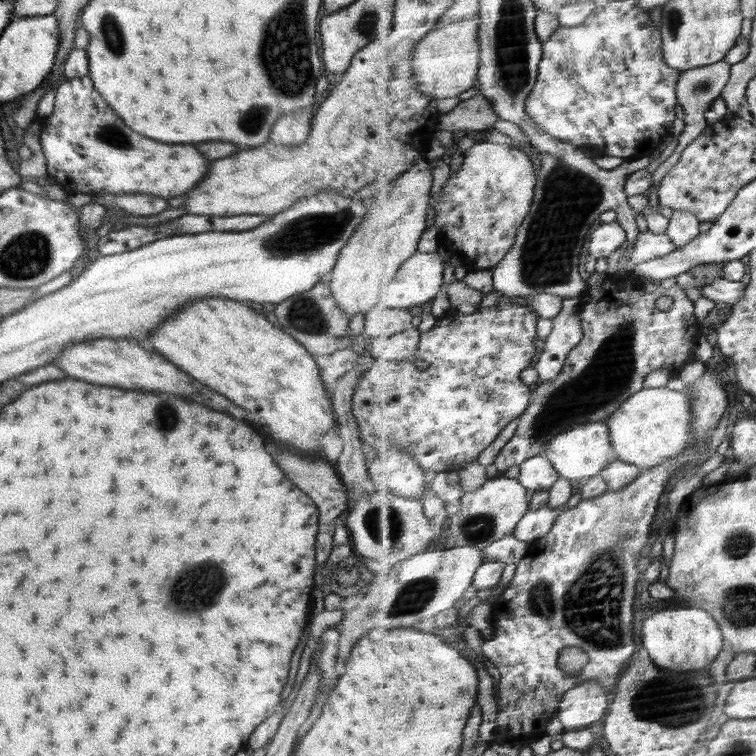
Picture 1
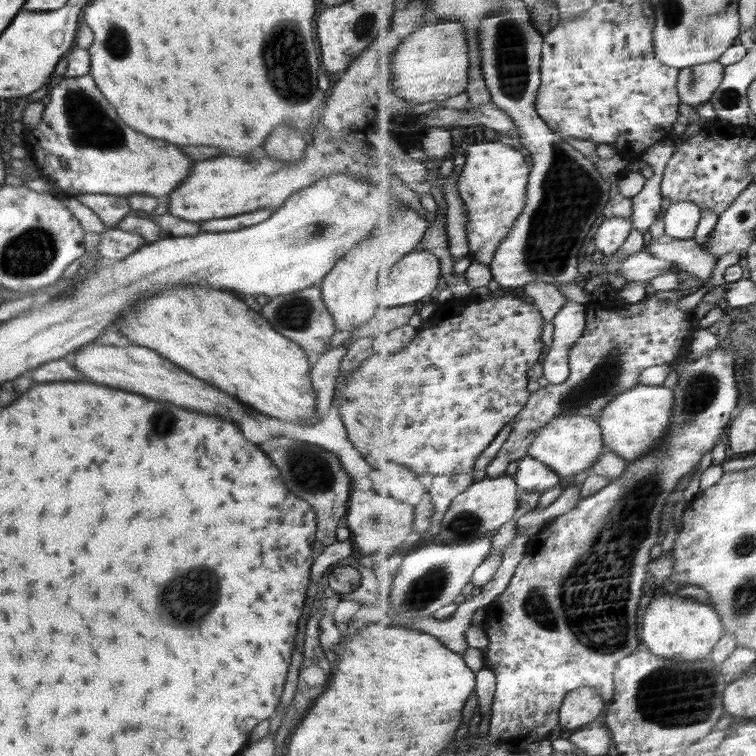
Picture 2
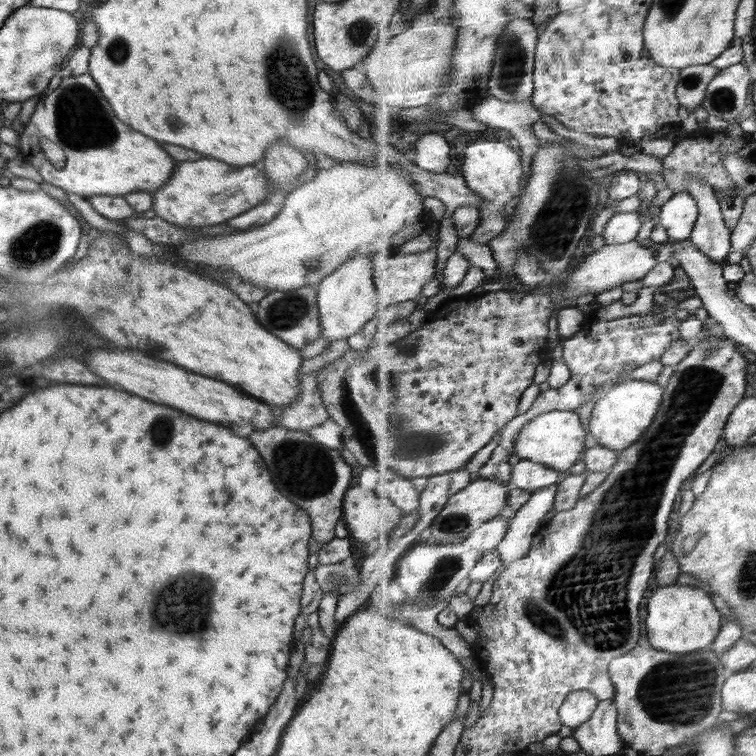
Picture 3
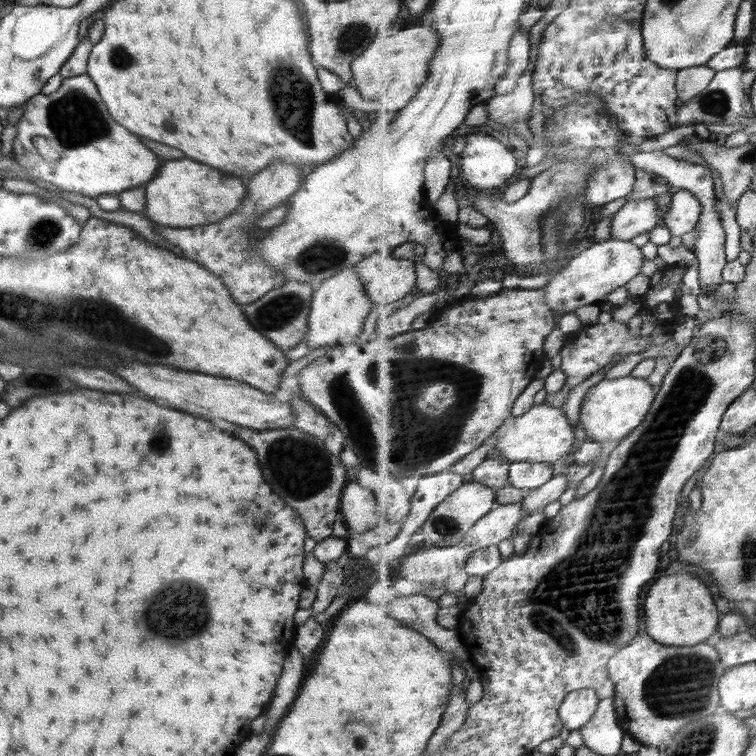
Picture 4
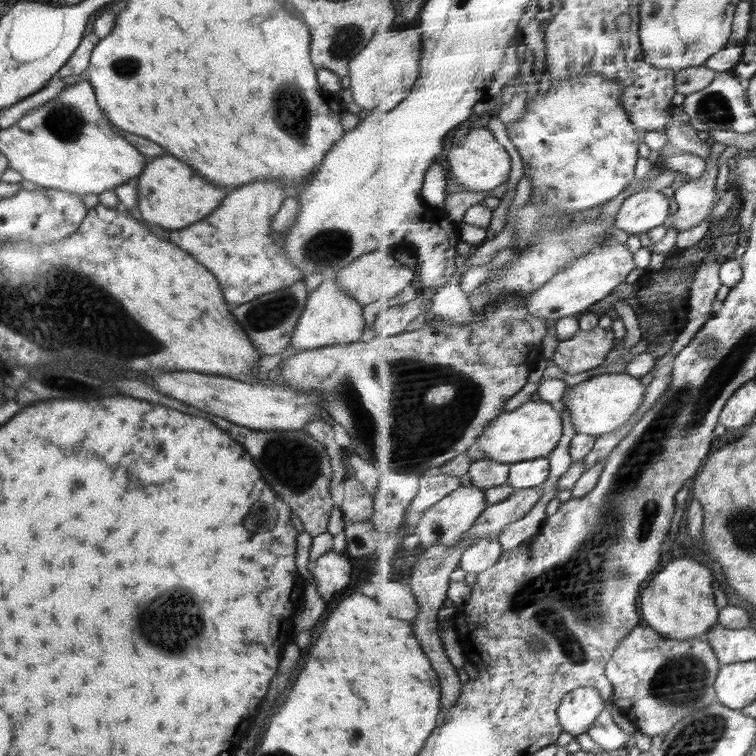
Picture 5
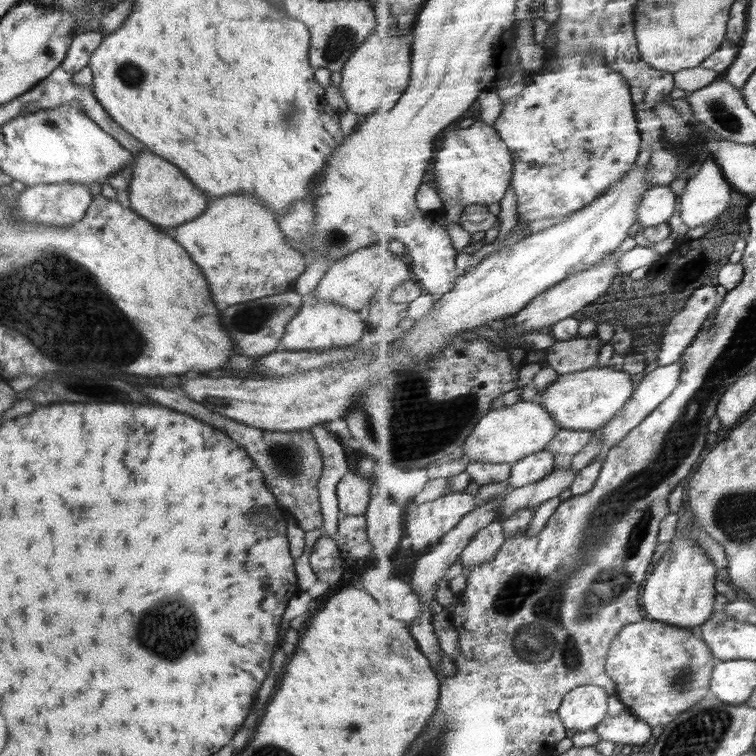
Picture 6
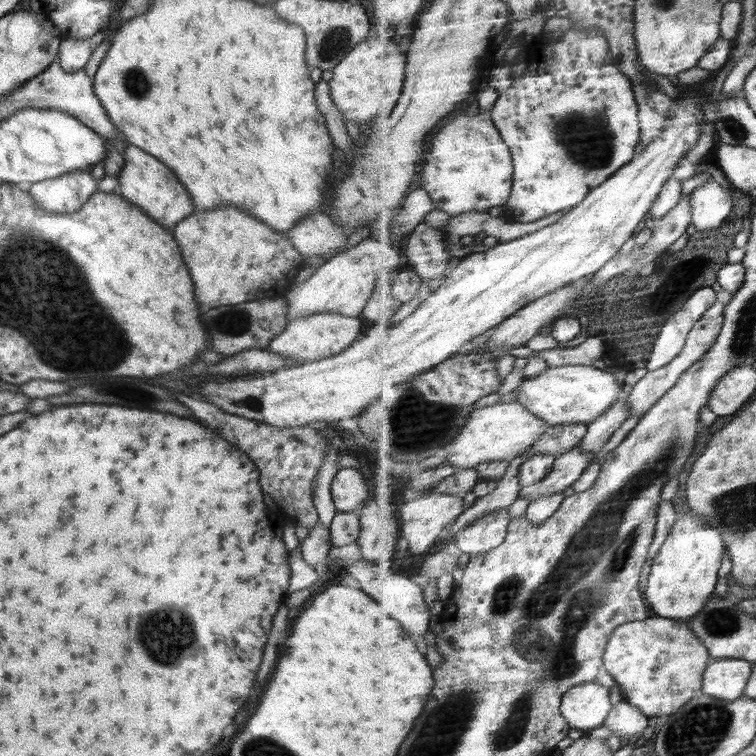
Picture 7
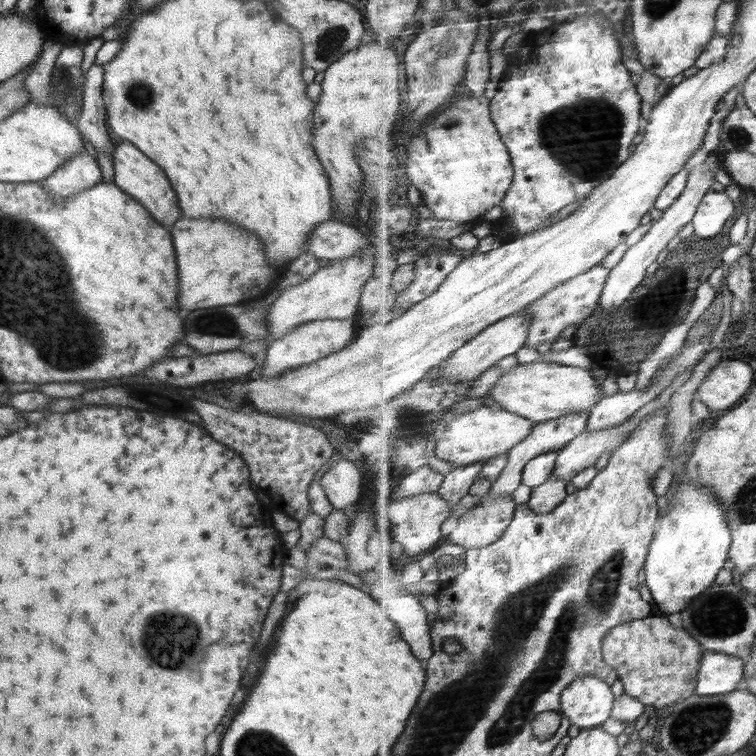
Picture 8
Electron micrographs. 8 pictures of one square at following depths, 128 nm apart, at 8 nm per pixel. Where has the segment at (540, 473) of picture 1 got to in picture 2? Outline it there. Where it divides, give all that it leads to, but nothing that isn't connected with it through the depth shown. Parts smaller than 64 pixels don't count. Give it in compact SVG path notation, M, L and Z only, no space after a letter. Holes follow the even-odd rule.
M528 455L521 459L520 466L515 478L521 487L522 493L525 491L545 491L551 488L524 488L523 486L560 486L566 483L564 477L556 472L546 462L534 456Z

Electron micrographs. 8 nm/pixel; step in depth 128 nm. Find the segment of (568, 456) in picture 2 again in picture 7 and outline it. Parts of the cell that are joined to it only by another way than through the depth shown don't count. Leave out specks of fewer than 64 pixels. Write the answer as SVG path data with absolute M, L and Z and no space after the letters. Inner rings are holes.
M517 401L476 409L460 435L445 447L447 462L460 469L469 469L488 462L513 461L535 445L550 427L551 424L544 418L536 416L532 410Z

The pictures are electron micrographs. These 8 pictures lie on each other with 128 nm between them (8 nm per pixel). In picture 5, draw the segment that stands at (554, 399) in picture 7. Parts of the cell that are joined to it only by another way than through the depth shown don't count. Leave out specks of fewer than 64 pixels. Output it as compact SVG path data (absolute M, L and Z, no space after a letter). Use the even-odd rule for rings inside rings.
M627 372L606 373L569 388L564 402L578 433L602 436L624 427L640 410L646 394L647 387L642 384L641 378Z

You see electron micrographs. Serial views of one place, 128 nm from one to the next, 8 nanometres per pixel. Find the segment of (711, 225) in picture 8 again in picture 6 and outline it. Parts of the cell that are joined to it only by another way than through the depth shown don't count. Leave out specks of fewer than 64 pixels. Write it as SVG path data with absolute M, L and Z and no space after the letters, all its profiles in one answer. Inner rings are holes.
M708 154L701 163L701 170L688 180L681 196L681 217L689 228L706 226L722 216L732 206L732 192L736 190L715 156Z

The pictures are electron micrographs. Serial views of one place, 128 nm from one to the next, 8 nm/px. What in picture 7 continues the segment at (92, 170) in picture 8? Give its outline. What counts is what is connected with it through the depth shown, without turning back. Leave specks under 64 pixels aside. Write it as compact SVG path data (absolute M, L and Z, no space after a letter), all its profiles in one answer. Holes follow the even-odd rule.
M76 170L48 181L35 182L29 193L38 207L53 213L72 213L98 190L91 171Z

